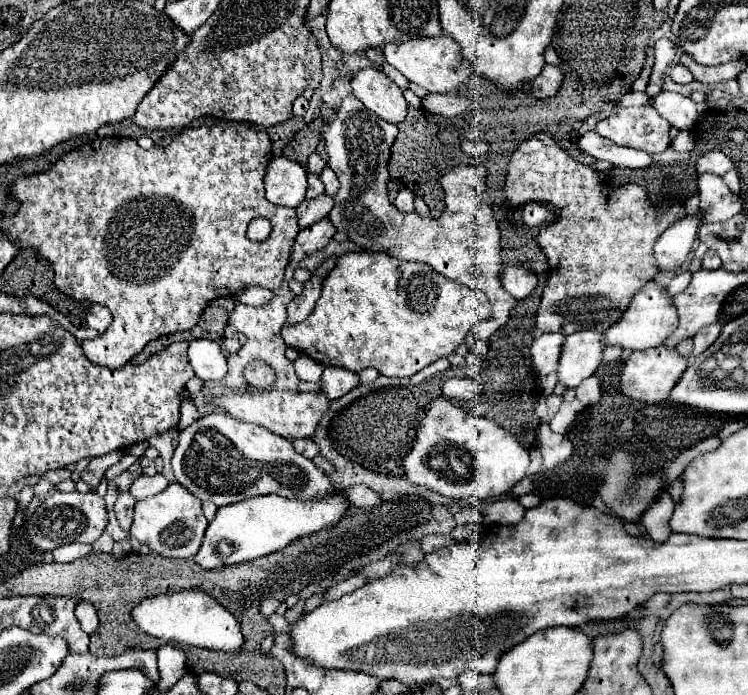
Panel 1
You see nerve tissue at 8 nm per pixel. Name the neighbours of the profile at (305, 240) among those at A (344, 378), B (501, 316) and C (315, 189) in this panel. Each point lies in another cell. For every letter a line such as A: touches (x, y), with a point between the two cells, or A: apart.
A: apart
B: touches (332, 223)
C: apart

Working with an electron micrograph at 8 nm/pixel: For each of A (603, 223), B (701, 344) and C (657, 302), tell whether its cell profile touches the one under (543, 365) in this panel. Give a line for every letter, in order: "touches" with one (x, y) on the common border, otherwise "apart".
A: touches (556, 332)
B: apart
C: apart

